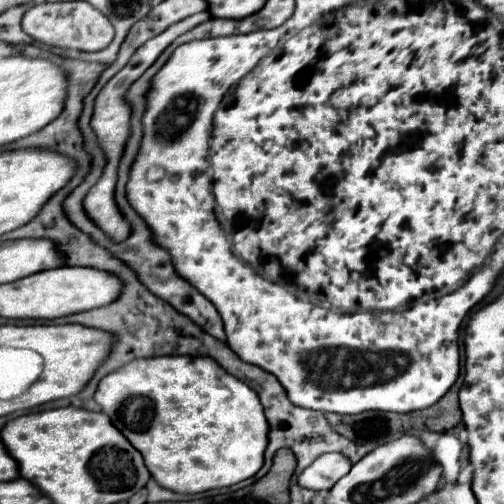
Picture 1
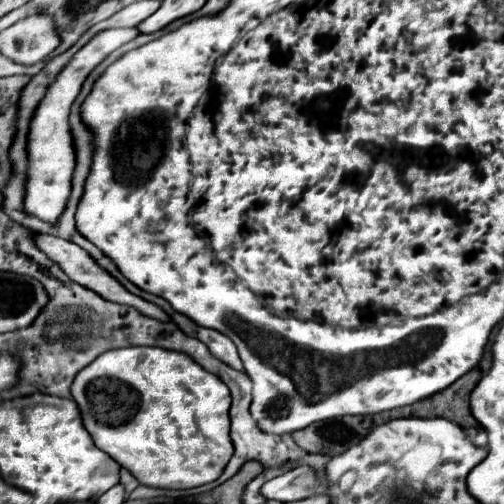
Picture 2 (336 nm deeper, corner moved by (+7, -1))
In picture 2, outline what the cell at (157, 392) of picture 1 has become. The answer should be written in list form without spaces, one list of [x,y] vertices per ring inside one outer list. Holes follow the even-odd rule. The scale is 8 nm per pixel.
[[[151,346],[103,352],[75,376],[71,396],[97,448],[109,454],[121,468],[127,468],[143,486],[171,490],[203,486],[217,480],[229,456],[233,456],[233,442],[229,438],[229,388],[225,388],[217,376],[205,372],[191,356],[183,356],[181,352]]]

